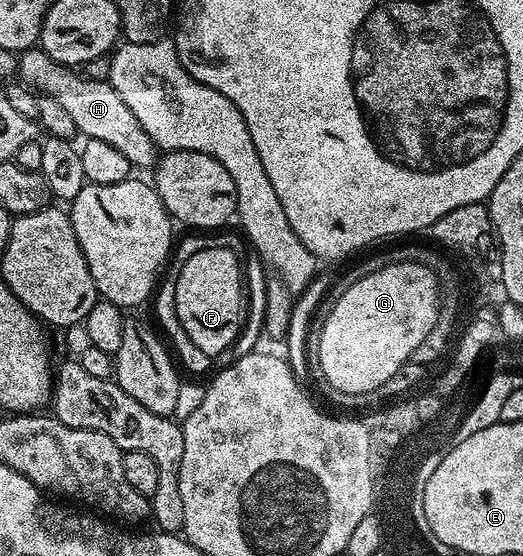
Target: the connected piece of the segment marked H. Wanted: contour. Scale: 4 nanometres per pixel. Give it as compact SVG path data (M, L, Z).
M33 47L25 49L18 57L18 77L23 84L31 87L37 94L53 97L61 107L66 107L70 119L74 119L77 134L87 139L102 139L102 143L110 143L110 147L122 151L126 159L137 170L151 170L158 160L158 146L146 135L146 127L138 123L134 111L122 103L122 95L112 85L111 80L95 81L86 79L75 68L59 65L43 49Z

